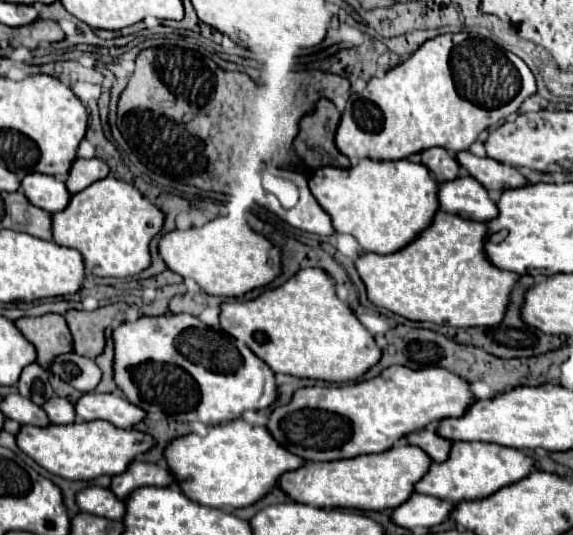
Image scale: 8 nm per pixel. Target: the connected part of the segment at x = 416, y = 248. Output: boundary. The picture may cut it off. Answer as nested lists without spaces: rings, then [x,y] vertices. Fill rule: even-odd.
[[[436,212],[434,220],[426,230],[422,230],[422,236],[416,236],[408,246],[400,248],[398,252],[378,256],[378,254],[362,254],[354,266],[364,280],[368,300],[380,308],[386,308],[394,314],[400,314],[408,320],[418,322],[434,322],[434,324],[446,324],[448,326],[496,326],[506,310],[508,294],[518,280],[518,274],[504,272],[494,268],[486,256],[484,256],[484,240],[486,240],[486,226],[484,222],[464,220],[456,214],[448,212]]]

